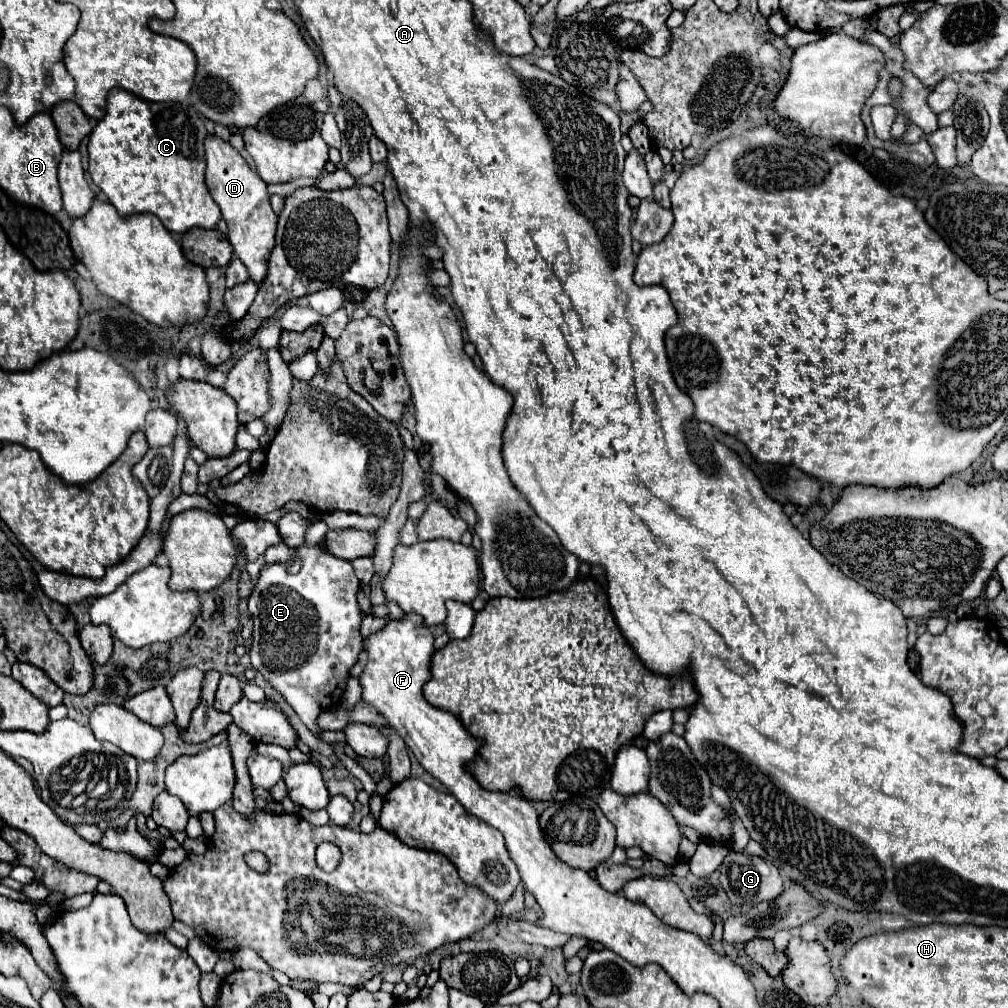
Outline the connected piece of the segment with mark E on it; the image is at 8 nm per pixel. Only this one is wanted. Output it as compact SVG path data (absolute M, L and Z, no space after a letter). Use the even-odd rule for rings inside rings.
M321 546L297 548L295 562L299 562L297 572L287 572L291 564L267 564L249 596L253 618L251 664L285 696L303 724L319 736L319 714L343 700L349 670L363 650L357 604L359 580L351 562L335 558Z

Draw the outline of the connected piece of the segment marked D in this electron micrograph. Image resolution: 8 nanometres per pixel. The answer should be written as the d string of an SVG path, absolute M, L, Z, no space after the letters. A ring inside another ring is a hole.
M209 136L205 144L205 158L207 158L207 188L221 208L221 214L229 226L229 242L235 250L235 256L245 264L249 270L249 278L257 284L263 282L267 276L267 264L271 250L275 248L275 232L277 232L277 214L271 210L267 184L261 180L257 172L253 172L241 154L227 142L217 136Z

